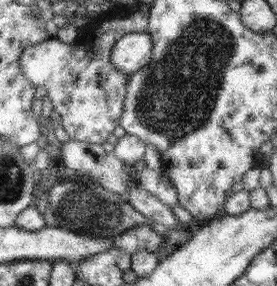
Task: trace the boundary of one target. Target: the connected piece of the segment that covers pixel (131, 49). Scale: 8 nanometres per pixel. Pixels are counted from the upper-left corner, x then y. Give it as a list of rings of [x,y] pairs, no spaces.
[[[148,32],[128,33],[112,49],[112,62],[123,73],[135,73],[153,57],[154,41]]]

